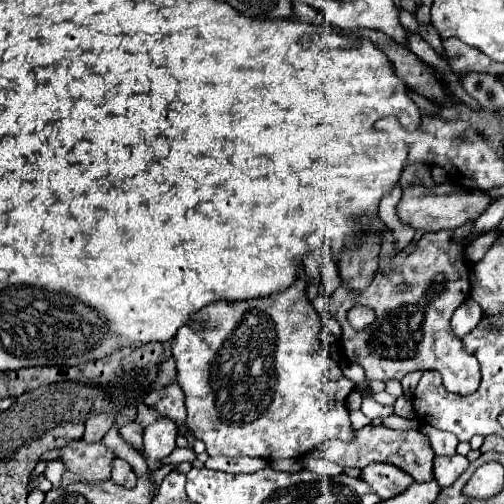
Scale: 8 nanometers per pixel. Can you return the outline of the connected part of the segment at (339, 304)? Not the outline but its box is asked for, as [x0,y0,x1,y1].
[329,222,485,396]

